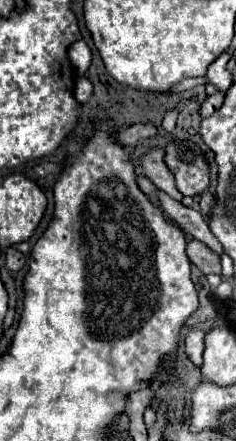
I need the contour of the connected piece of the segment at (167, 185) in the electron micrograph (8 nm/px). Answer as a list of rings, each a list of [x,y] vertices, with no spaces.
[[[154,147],[148,153],[144,153],[140,157],[140,167],[144,171],[144,175],[162,191],[166,191],[170,197],[174,197],[176,201],[182,201],[182,193],[178,193],[176,185],[174,185],[174,175],[166,169],[164,163],[164,151]]]

